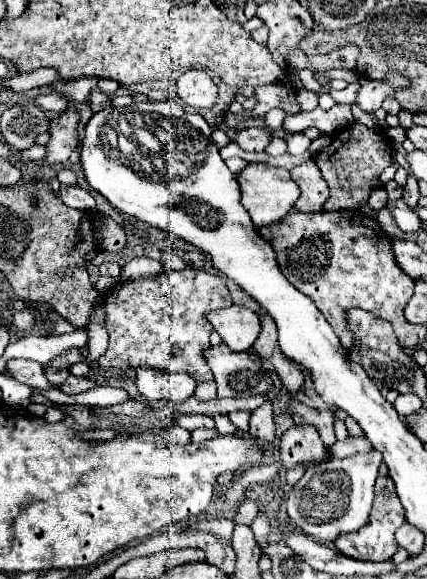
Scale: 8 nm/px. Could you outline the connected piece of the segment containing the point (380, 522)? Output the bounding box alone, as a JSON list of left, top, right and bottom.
[335,478,405,562]

